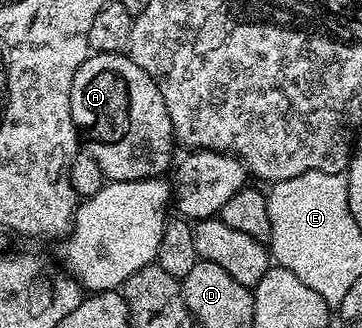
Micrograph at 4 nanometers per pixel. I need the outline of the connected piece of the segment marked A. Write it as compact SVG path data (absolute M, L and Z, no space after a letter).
M94 53L87 57L80 71L76 71L76 79L72 79L70 106L74 126L80 130L84 142L84 152L100 163L100 171L104 171L107 182L162 177L165 169L171 168L175 160L176 138L164 95L160 95L160 87L156 87L148 71L136 67L134 60L126 53Z

